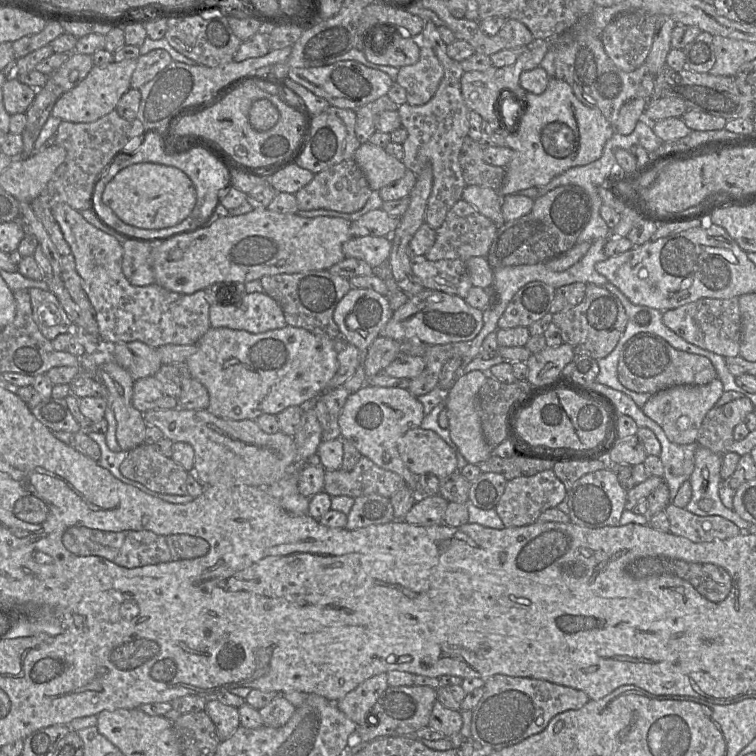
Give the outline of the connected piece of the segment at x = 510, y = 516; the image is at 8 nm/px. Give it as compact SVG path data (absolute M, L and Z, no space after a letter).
M548 469L533 476L522 476L509 480L495 509L505 527L525 526L538 521L544 511L556 508L566 499L567 494L564 484L553 469Z

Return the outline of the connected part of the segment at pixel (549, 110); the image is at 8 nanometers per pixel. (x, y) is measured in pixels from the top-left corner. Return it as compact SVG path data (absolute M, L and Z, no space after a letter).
M556 77L550 78L546 90L539 95L526 91L525 99L524 107L520 109L517 105L513 115L512 131L516 131L514 135L509 134L506 138L506 146L510 147L514 154L506 167L503 183L498 189L501 198L523 189L545 186L555 176L570 168L598 160L602 156L606 142L614 133L614 125L608 122L598 109L583 104L575 96L571 86Z

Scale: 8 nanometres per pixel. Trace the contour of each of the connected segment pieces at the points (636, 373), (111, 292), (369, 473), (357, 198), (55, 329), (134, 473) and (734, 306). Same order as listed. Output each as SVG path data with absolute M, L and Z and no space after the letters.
M651 333L634 335L623 347L618 362L618 380L637 393L656 393L681 385L705 385L717 378L711 361L701 355L678 350L662 337Z
M65 203L52 208L52 214L71 248L83 288L95 310L99 342L111 346L118 342L140 341L158 348L167 344L197 344L210 329L209 308L204 290L182 294L154 283L133 286L122 271L122 244L89 223L79 211Z
M362 456L351 471L338 469L325 472L324 491L331 497L357 498L378 494L391 498L405 486L406 482L400 475L379 467L366 456Z
M347 159L314 175L310 183L295 193L298 210L326 209L352 213L367 203L372 189L355 160Z
M34 287L30 288L28 293L33 319L45 338L51 341L60 334L79 331L50 290Z
M143 443L130 450L120 465L121 473L148 489L172 495L187 495L189 472L172 458L158 452L153 444Z
M739 297L730 299L701 298L662 313L663 323L678 336L702 349L724 358L739 355L742 339L742 321Z

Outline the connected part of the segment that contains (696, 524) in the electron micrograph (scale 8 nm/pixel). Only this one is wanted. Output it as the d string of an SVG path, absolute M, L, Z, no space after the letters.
M672 503L667 505L665 513L670 522L670 533L696 543L728 539L742 532L736 524L722 516L698 516Z

